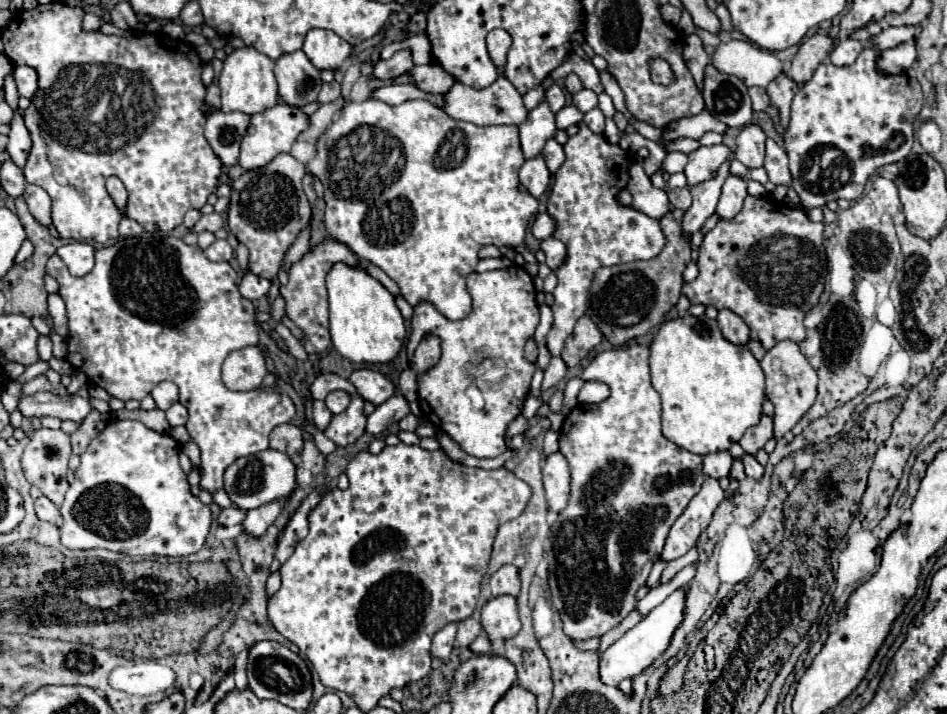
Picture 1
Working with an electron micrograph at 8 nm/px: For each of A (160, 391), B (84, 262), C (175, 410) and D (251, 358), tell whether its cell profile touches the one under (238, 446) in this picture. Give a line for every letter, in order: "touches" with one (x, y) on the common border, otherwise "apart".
A: touches (169, 381)
B: touches (69, 270)
C: touches (187, 410)
D: touches (222, 365)

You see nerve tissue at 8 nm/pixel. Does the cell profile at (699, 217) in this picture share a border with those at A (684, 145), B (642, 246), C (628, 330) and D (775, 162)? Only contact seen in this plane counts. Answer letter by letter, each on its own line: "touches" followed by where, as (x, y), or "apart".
A: apart
B: apart
C: touches (681, 226)
D: apart

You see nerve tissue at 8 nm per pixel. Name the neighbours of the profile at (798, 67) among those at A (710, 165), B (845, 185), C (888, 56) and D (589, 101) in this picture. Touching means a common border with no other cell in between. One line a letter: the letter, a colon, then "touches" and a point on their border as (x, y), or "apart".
A: apart
B: touches (814, 71)
C: apart
D: apart

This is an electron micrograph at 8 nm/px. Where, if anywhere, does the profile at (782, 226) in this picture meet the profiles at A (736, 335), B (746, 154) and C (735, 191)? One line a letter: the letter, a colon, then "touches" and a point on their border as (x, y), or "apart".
A: touches (739, 317)
B: apart
C: touches (737, 212)

